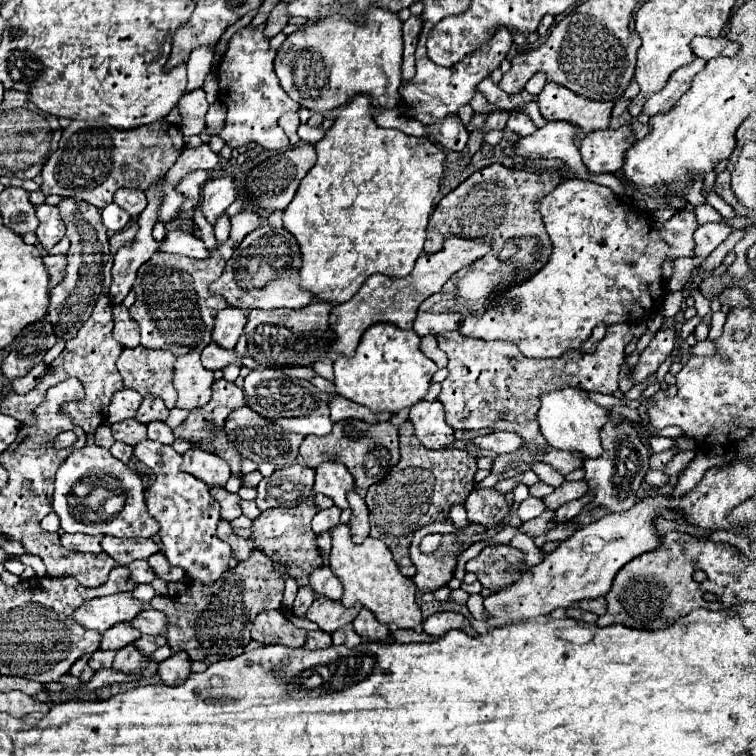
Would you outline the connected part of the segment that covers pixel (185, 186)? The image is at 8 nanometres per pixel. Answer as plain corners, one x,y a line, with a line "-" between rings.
197,170
197,172
189,172
185,176
185,180
181,180
181,184
177,184
177,190
185,196
181,212
191,212
199,204
199,200
201,200
201,186
207,180
209,180
209,172
207,170

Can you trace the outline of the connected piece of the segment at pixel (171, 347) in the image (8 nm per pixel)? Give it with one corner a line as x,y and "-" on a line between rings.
243,210
243,212
239,212
231,218
229,240
225,244
217,244
217,248
213,252
209,252
207,260
195,260
195,258
189,258
189,256
157,252
157,254
153,254
153,260
149,260
149,264
145,264
145,268
139,268
137,280
135,280
135,286
133,286
133,290
137,294
137,300
129,308
129,312
141,328
141,346
153,348
153,350
155,348
157,350
169,350
175,356
185,356
187,352
201,350
211,342
211,330
213,330
213,324
215,324
215,316
217,316
219,310
227,308
227,302
225,302
223,296
211,296
207,286
221,274
221,266
231,258
233,246
237,246
249,232
257,230
257,226
261,226
259,212

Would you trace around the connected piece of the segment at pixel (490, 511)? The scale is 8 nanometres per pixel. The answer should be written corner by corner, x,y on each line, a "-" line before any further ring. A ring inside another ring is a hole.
495,488
473,490
465,500
465,510
469,522
481,524
483,528
495,528
501,526
509,514
509,502
505,494
497,492

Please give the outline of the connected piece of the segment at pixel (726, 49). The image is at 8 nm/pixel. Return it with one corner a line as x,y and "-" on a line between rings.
699,36
699,38
691,40
691,50
695,52
695,56
699,56
703,60
711,60
711,58
719,58
719,56
735,56
739,52
739,44
731,42
723,36
719,36
719,38

